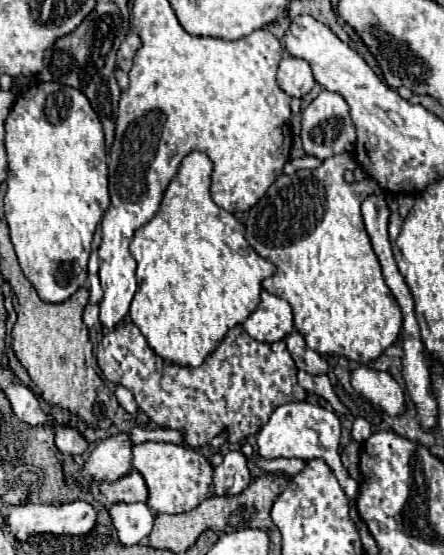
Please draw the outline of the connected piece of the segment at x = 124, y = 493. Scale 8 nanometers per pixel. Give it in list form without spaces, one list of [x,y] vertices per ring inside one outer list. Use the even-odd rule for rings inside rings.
[[[132,469],[124,477],[116,481],[98,481],[100,493],[106,497],[106,507],[114,503],[136,503],[136,501],[146,501],[148,499],[148,489],[142,479],[142,475]]]

